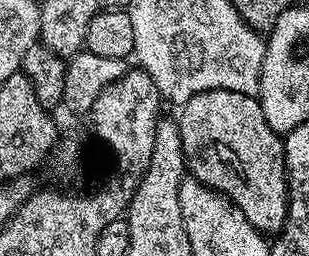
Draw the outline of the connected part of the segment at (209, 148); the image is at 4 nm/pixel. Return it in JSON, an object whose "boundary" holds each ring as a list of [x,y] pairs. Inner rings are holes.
{"boundary":[[[206,90],[194,94],[179,112],[184,162],[191,179],[228,197],[261,234],[279,233],[288,217],[284,141],[266,122],[259,99],[233,90]]]}

